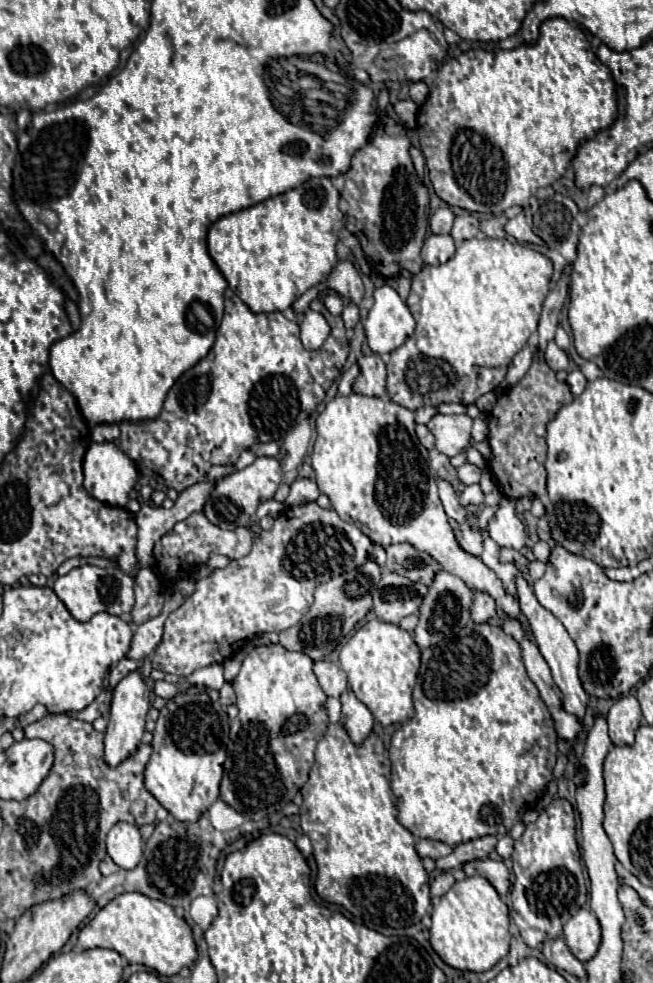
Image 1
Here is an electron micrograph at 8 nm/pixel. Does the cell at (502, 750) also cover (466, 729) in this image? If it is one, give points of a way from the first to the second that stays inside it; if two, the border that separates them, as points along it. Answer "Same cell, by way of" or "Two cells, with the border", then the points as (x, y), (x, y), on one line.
Same cell, by way of (483, 743)

